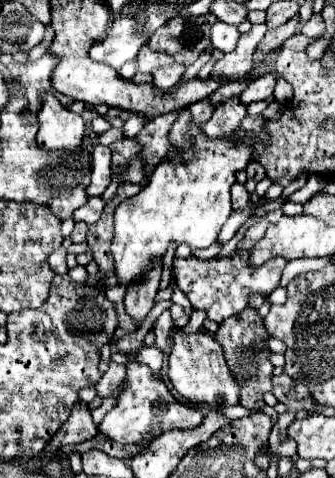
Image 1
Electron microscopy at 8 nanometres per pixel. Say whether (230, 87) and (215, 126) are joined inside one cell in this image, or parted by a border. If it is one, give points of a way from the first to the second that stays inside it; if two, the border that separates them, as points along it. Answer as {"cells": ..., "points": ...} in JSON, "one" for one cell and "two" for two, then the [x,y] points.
{"cells":"two","points":[[213,109],[216,109],[218,106],[220,106],[220,104],[224,104],[224,102],[227,102],[232,98],[239,97]]}

